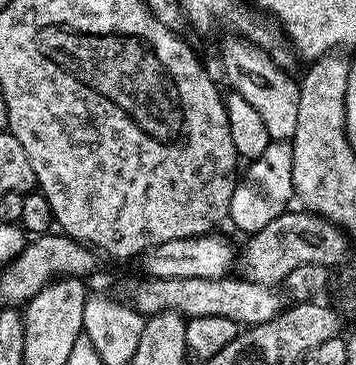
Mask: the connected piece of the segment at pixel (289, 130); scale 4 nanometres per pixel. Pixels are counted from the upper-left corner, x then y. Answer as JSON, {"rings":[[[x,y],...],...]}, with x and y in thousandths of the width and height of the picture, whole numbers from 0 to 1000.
{"rings":[[[649,99],[624,132],[624,186],[643,225],[640,233],[654,249],[674,255],[680,268],[694,271],[699,282],[728,307],[730,323],[742,332],[742,345],[753,353],[758,378],[772,384],[812,386],[823,381],[831,362],[834,304],[840,299],[840,227],[834,216],[806,189],[787,184],[772,164],[739,137],[719,126],[702,110],[685,110],[671,99]]]}

